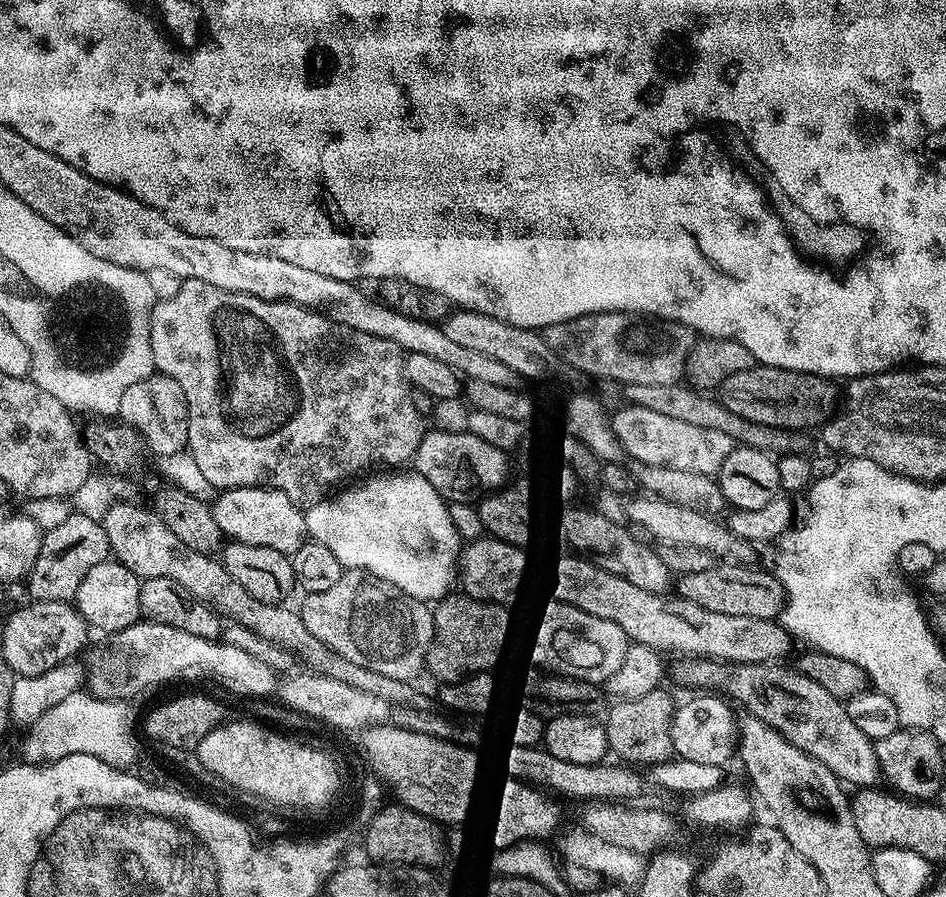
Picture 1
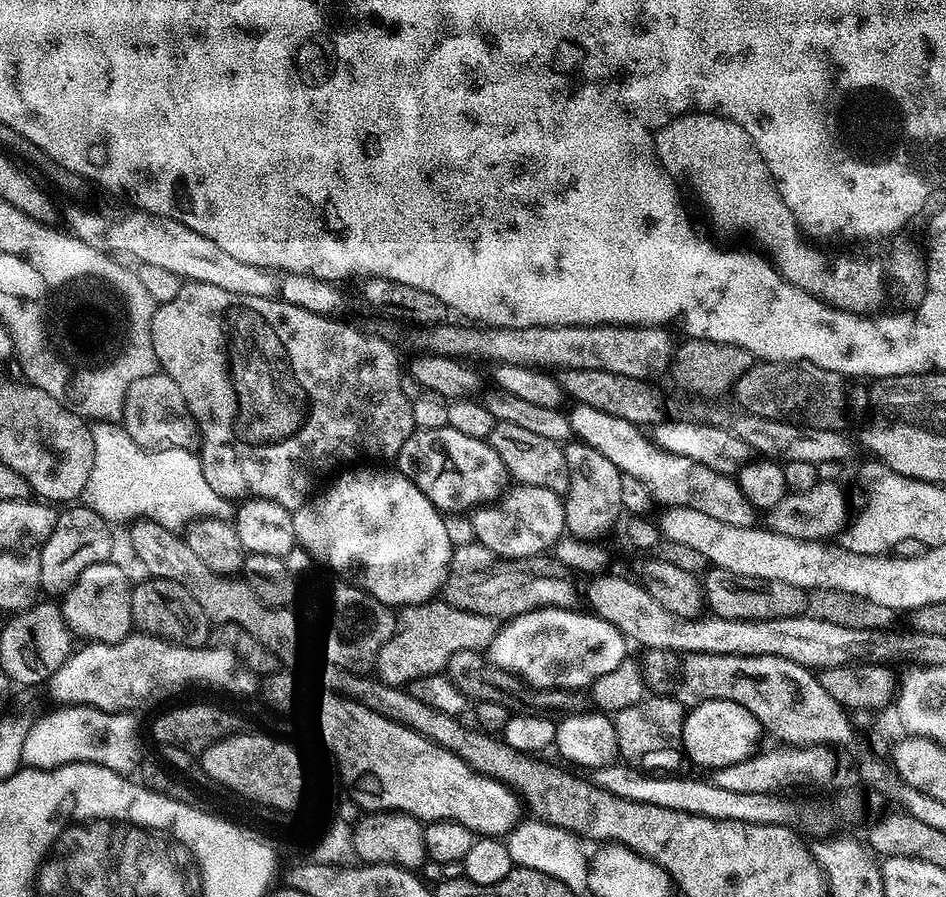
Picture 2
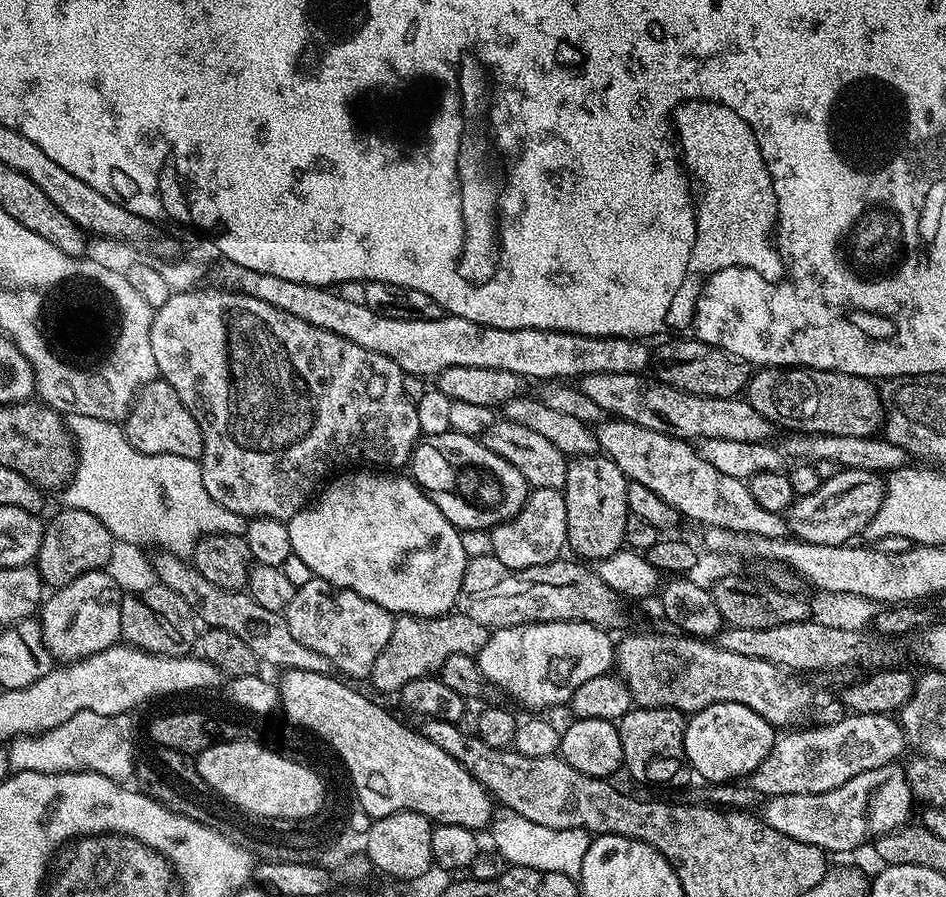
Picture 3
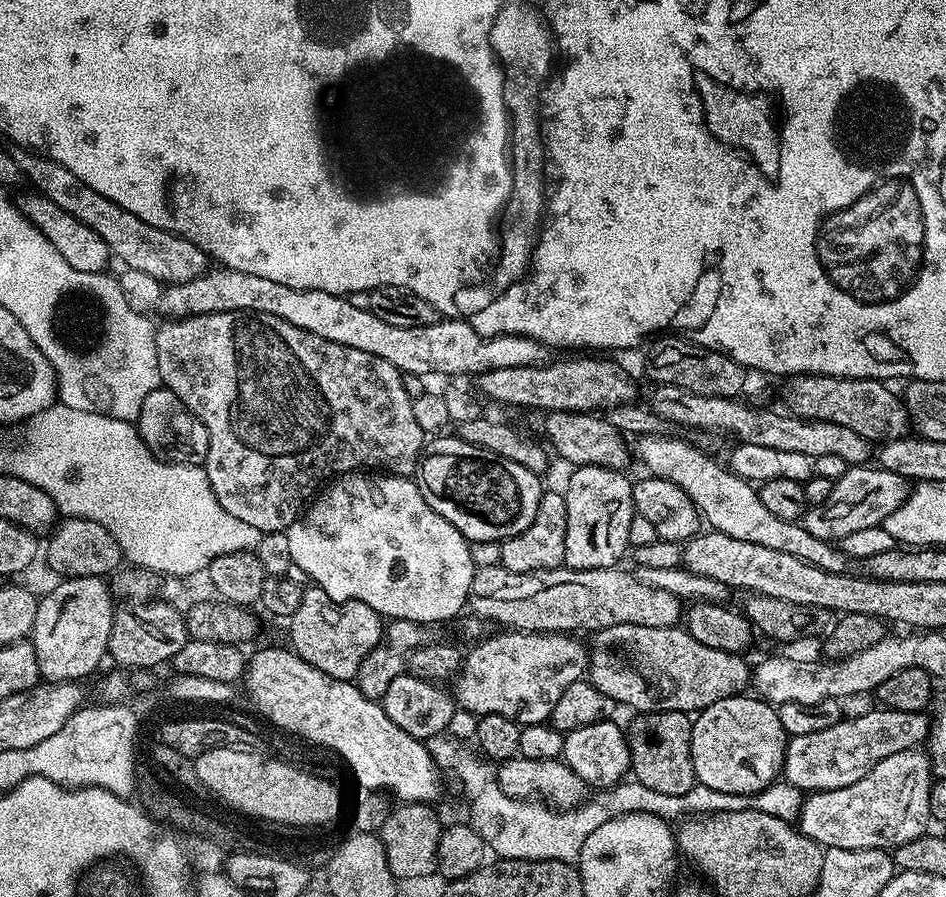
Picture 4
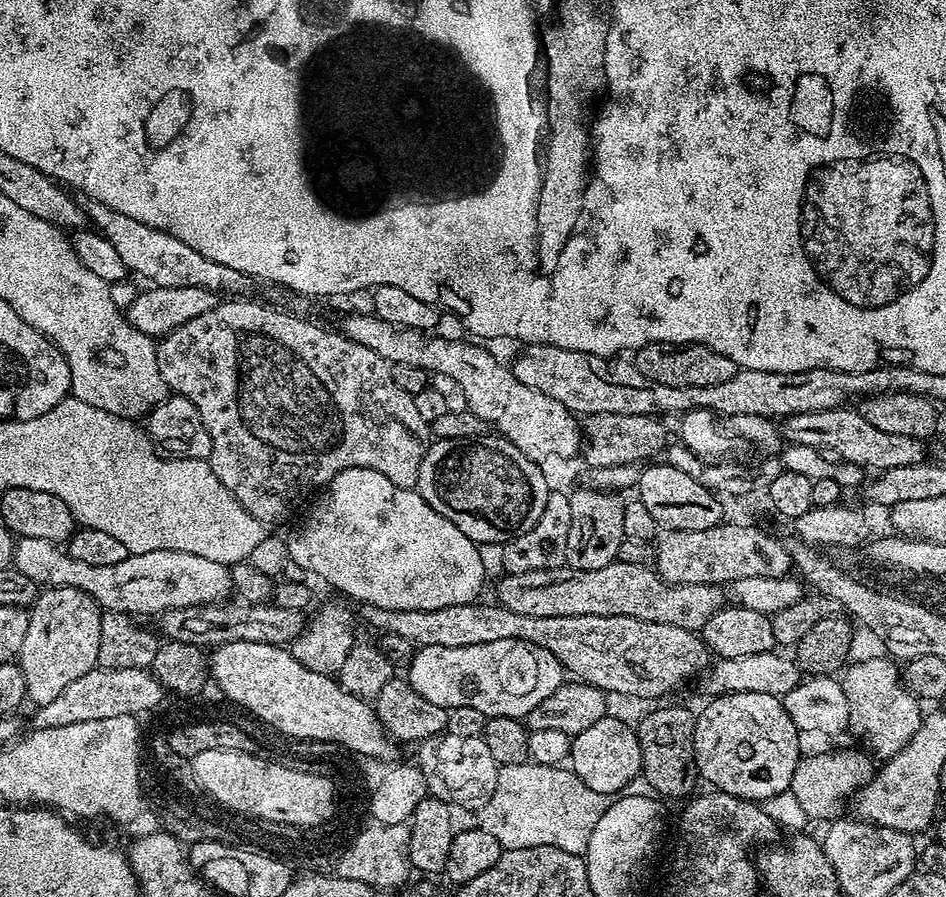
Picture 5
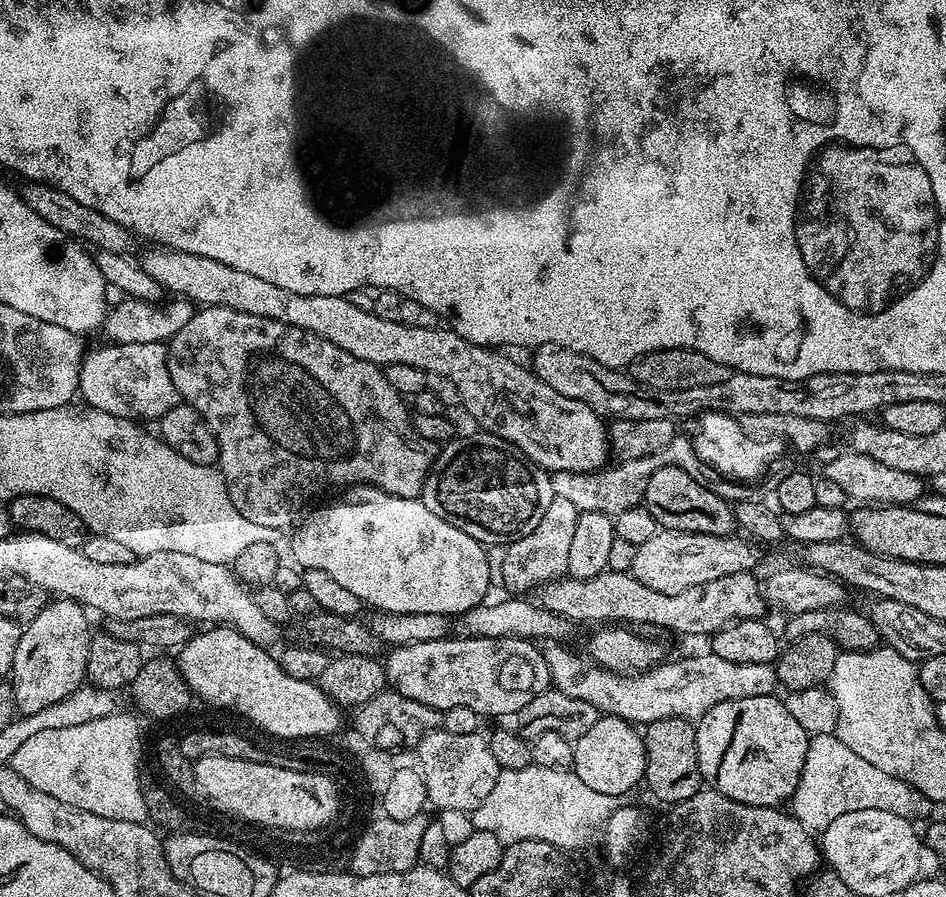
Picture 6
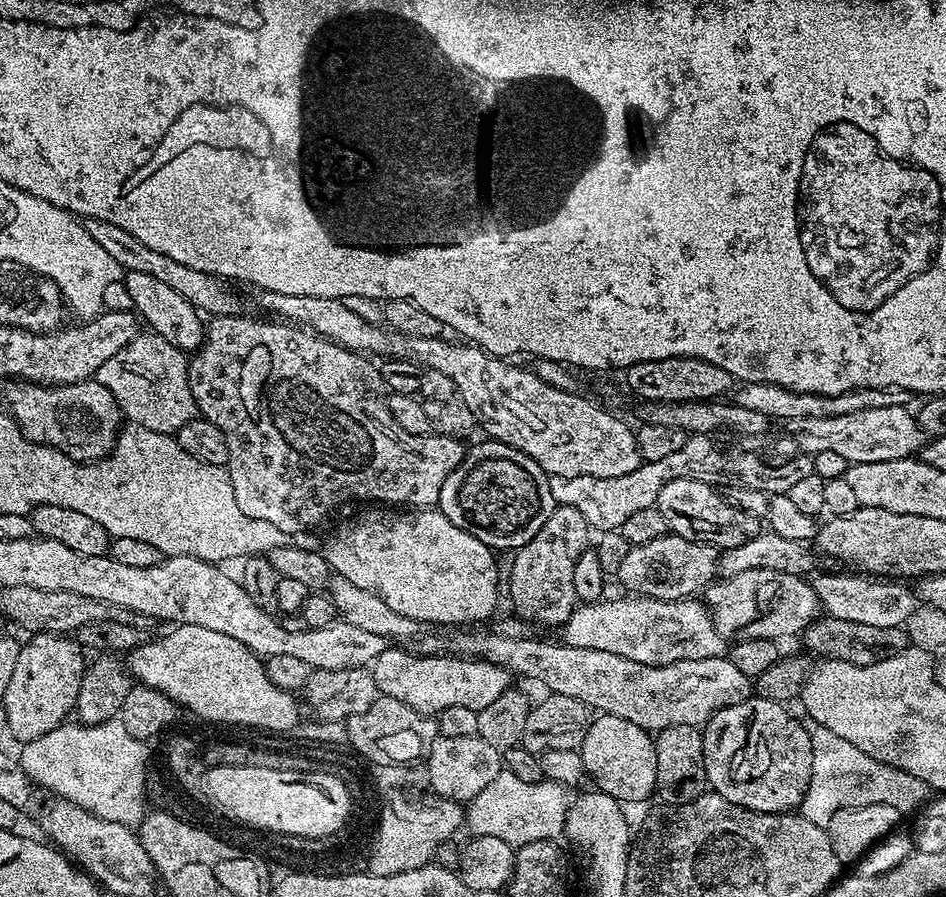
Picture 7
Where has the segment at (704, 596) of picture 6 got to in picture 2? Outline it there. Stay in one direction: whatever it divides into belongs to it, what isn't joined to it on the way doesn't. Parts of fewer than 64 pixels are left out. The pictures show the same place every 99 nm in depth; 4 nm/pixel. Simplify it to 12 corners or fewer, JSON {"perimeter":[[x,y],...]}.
{"perimeter":[[452,549],[442,600],[507,622],[572,608],[573,573],[551,555],[501,560]]}

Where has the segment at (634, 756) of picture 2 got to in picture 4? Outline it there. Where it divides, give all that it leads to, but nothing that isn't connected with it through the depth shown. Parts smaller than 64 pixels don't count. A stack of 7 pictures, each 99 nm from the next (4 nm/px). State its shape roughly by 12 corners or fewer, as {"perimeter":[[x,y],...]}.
{"perimeter":[[686,712],[627,725],[635,783],[680,795],[697,785]]}

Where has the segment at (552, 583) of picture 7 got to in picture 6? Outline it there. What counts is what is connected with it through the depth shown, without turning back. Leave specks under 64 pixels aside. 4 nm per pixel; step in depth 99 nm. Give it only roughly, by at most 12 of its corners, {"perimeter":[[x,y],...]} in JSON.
{"perimeter":[[553,495],[526,538],[503,549],[498,576],[528,594],[567,573],[574,502]]}

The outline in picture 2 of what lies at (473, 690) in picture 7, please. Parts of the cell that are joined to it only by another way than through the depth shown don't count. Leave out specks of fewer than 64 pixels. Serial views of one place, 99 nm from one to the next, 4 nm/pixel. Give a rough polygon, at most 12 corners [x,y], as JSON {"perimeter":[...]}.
{"perimeter":[[513,616],[487,659],[539,690],[587,689],[629,655],[602,618]]}

